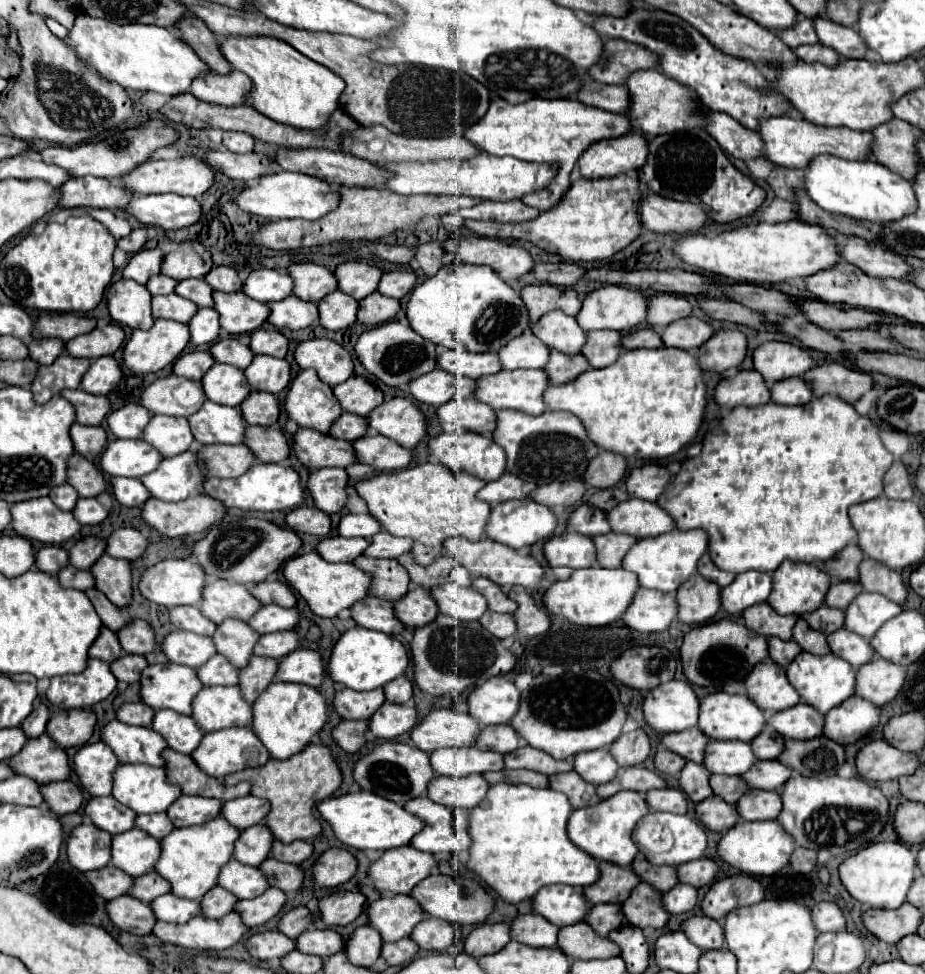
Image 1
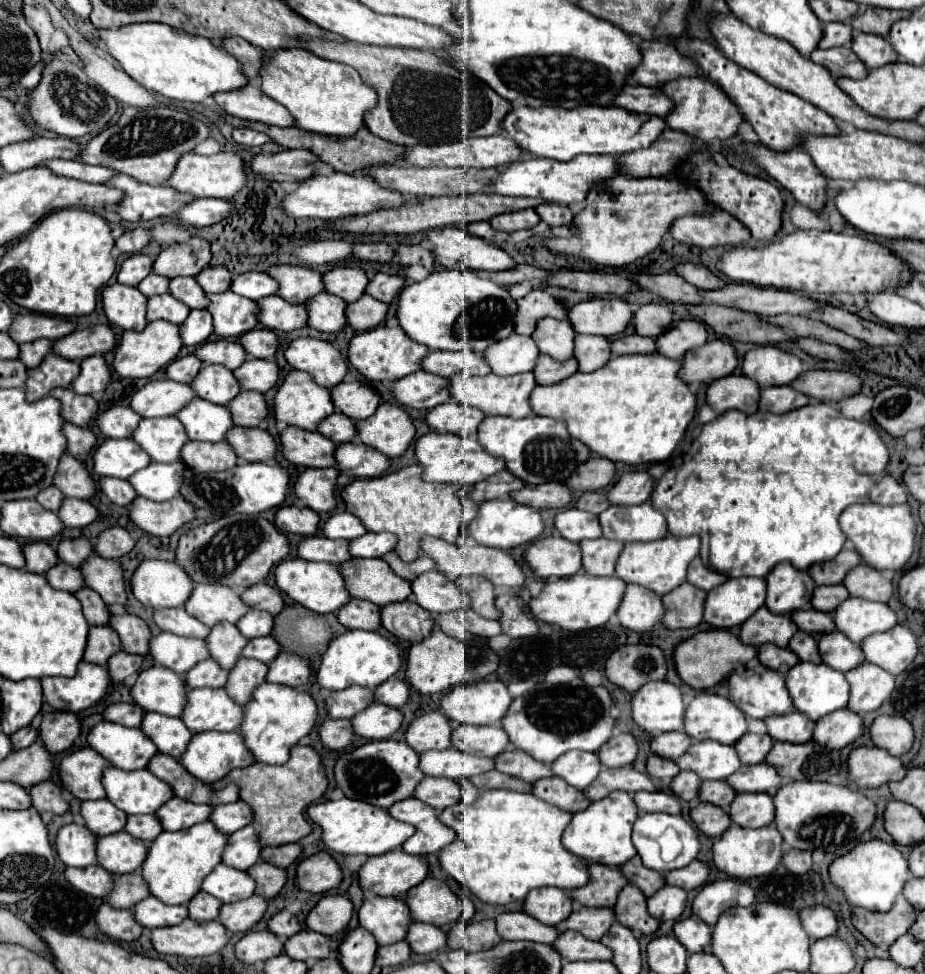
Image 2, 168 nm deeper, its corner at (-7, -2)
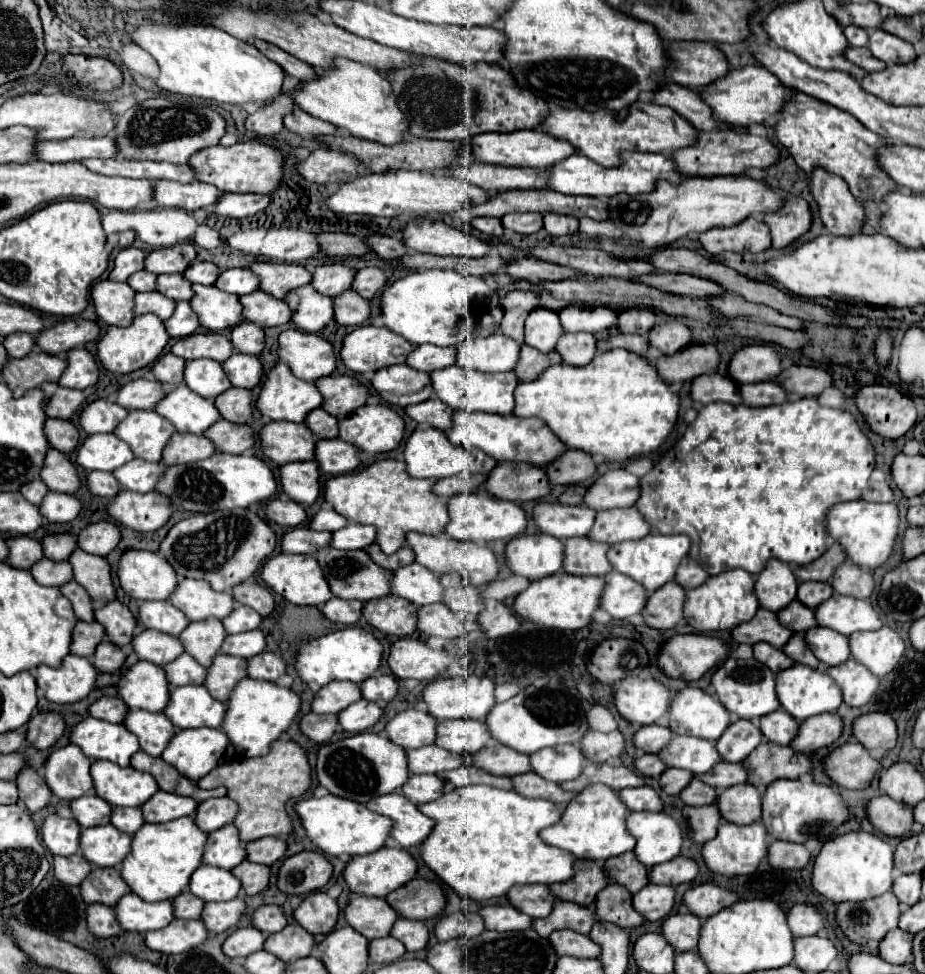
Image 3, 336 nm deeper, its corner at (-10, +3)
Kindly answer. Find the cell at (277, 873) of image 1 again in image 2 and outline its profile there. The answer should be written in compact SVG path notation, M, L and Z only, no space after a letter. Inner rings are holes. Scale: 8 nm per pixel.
M263 861L255 863L255 867L249 867L247 873L255 879L255 893L265 899L273 899L285 885L285 871Z

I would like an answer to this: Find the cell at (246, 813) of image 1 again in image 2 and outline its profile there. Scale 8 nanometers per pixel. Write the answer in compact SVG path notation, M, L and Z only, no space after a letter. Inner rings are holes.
M235 801L235 803L227 803L227 805L215 805L211 811L211 823L215 823L217 831L231 835L237 829L253 823L253 811L243 801Z

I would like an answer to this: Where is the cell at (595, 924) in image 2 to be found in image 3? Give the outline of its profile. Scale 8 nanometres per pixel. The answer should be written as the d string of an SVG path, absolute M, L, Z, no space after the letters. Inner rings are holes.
M558 900L558 906L554 906L550 918L534 920L534 930L542 938L548 938L554 930L564 930L564 928L580 934L590 934L594 924L596 924L596 916L590 908L582 908L574 902Z

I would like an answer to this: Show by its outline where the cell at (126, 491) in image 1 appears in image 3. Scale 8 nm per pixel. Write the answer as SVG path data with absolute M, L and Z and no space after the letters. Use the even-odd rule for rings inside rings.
M90 472L88 488L92 494L104 496L104 498L114 498L120 492L120 484L112 472Z

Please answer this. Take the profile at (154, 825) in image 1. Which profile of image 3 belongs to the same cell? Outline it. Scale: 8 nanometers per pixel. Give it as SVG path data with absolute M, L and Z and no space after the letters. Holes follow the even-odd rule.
M114 808L112 824L128 834L136 834L146 822L140 808Z

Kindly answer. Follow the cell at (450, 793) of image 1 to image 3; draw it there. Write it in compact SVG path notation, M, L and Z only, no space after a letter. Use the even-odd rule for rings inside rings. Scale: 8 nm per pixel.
M412 774L400 792L414 804L426 804L446 794L446 782L434 774Z

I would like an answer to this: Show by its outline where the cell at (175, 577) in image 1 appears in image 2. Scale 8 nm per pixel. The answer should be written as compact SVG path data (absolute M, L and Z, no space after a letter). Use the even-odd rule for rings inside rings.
M141 561L131 577L135 599L153 609L181 607L191 589L191 579L175 561Z

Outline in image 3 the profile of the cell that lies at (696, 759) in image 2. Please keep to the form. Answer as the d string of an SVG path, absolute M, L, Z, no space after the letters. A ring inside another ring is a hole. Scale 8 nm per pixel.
M674 736L674 742L660 752L660 758L670 768L686 768L694 774L706 774L722 762L716 742L696 736Z

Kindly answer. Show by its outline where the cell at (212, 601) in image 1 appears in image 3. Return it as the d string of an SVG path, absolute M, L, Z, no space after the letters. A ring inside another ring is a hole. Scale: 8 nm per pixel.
M182 578L178 582L178 590L174 590L170 602L192 620L206 620L210 616L226 618L236 606L230 592L216 592L208 582L190 578Z

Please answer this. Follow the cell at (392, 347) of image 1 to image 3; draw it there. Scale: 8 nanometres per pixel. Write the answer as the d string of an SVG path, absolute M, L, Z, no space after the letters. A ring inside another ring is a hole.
M358 326L344 338L340 358L342 362L358 372L378 372L382 368L404 364L414 344L410 344L400 334L394 334L386 326Z

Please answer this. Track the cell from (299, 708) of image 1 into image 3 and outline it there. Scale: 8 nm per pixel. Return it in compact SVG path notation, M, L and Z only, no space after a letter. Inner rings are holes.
M244 678L244 682L234 688L234 694L228 700L228 712L222 730L228 734L240 756L266 756L270 752L272 742L276 742L280 734L290 728L300 708L302 700L292 688L284 688L266 680Z

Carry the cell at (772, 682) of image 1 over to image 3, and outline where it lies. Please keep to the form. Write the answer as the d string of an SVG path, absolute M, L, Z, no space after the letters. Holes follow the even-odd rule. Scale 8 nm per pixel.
M728 658L712 676L712 686L716 688L718 700L734 714L740 718L756 718L756 716L766 716L774 710L780 708L780 700L776 696L776 686L774 686L774 672L764 666L758 660L736 660Z

